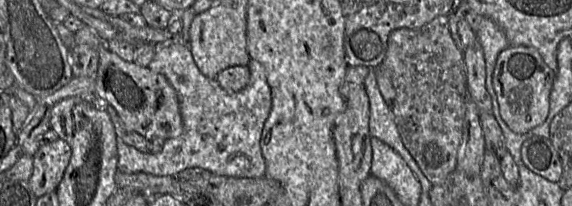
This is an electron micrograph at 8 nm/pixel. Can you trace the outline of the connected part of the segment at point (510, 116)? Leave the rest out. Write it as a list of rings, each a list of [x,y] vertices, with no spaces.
[[[510,46],[499,53],[492,83],[500,116],[511,131],[525,134],[547,119],[554,81],[555,72],[545,64],[535,48]]]

